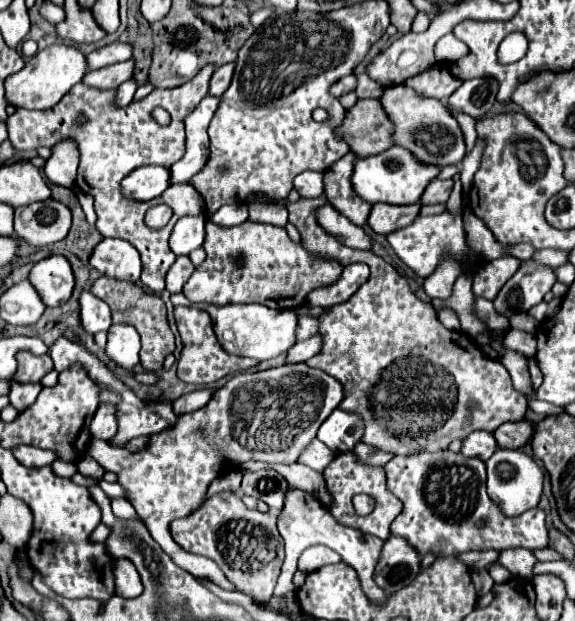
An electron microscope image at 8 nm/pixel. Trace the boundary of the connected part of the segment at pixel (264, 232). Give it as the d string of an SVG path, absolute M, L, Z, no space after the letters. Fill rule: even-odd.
M246 220L240 226L224 227L206 222L206 240L202 246L206 259L184 284L184 294L190 302L264 304L266 300L298 298L299 305L302 305L310 290L336 282L342 272L342 266L334 260L310 258L302 244L294 244L284 228L272 224ZM238 254L244 254L242 268L236 264Z

